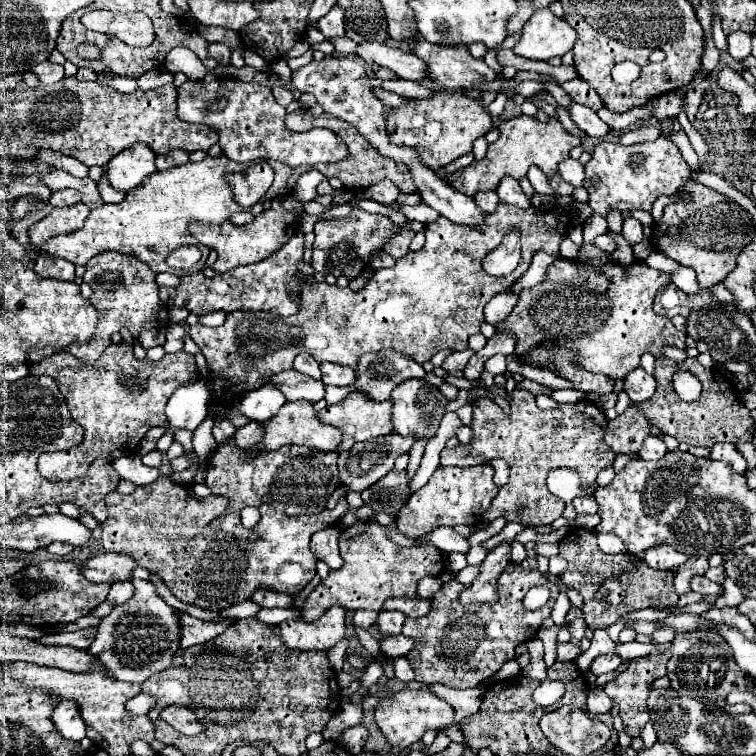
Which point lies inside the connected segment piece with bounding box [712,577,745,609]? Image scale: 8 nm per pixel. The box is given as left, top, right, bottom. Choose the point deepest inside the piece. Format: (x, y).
(732, 597)

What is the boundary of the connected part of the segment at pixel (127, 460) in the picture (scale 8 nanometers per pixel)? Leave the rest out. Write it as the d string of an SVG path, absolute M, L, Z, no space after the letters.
M126 455L126 457L118 457L112 461L112 467L114 471L126 479L126 481L132 481L136 485L148 485L148 483L154 483L158 477L160 477L160 471L154 469L154 467L146 467L142 461L140 461L140 455Z

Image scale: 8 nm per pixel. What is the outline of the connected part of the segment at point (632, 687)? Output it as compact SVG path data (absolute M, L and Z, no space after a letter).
M662 651L662 653L654 653L654 655L648 655L648 657L636 657L630 661L628 669L624 673L620 673L616 679L612 679L604 691L610 695L610 699L614 699L618 705L620 705L620 717L626 725L626 731L628 735L640 735L642 727L650 721L648 717L648 711L646 711L646 697L650 693L650 685L654 679L658 677L664 677L666 675L666 663L668 663L670 655L668 651Z

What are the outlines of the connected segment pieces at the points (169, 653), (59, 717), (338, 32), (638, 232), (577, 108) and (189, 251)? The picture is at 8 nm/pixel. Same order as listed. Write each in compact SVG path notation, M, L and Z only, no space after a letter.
M132 579L132 583L136 587L134 599L130 599L130 603L116 605L112 613L100 621L98 635L88 651L102 659L116 679L126 683L144 683L150 675L164 671L172 663L174 651L178 651L180 627L178 611L164 603L152 581Z
M60 701L52 713L52 723L56 731L68 741L82 741L86 737L86 725L82 723L74 703Z
M338 5L330 9L330 13L326 13L322 19L318 19L318 25L320 33L326 37L326 39L332 39L332 37L344 37L344 9L340 9Z
M628 217L628 219L624 219L622 235L624 235L624 239L626 239L630 245L640 243L640 241L644 239L644 227L642 227L642 223L640 223L640 221L636 221L636 219Z
M572 103L570 107L570 117L574 119L574 123L588 135L588 137L604 137L608 135L612 129L600 121L600 117L596 115L596 111L584 107L584 105L578 105L578 103Z
M184 245L172 251L167 256L167 264L172 268L187 270L193 267L201 258L202 254L195 245Z

